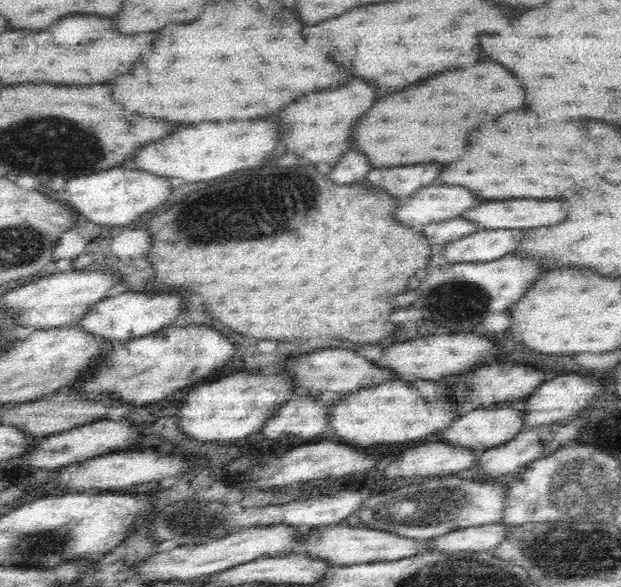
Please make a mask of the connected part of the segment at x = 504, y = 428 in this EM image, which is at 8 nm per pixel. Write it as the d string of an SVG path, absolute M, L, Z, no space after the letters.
M520 403L466 411L454 420L454 424L450 428L440 432L440 438L444 443L458 445L458 447L466 449L476 449L476 455L480 455L488 449L506 444L514 436L525 431L522 408L519 405Z

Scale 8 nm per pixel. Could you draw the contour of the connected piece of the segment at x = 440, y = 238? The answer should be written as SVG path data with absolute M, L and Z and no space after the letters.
M453 217L452 220L426 224L420 228L422 235L428 237L428 241L434 246L444 246L482 230L483 228L478 223L466 220L464 217Z

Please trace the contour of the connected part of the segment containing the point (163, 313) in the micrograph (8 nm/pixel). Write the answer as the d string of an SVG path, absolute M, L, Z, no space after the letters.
M163 290L160 294L128 291L93 305L82 316L82 320L78 320L74 325L95 336L102 336L111 342L110 344L122 346L130 340L158 333L170 325L179 323L178 316L185 308L185 304L186 302L180 294L170 294L168 290Z

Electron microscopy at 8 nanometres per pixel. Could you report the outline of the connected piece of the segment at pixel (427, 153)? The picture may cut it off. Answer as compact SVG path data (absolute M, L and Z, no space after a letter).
M482 62L466 70L444 72L420 86L410 86L380 98L372 112L356 126L354 146L364 152L376 168L428 162L450 164L464 156L468 138L484 122L496 120L506 112L524 110L524 94L526 92L516 76L496 62Z

